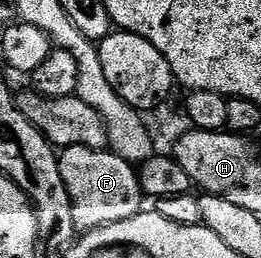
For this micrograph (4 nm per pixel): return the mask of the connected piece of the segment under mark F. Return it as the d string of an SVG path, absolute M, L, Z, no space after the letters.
M68 146L59 153L60 176L64 179L64 188L68 188L68 196L72 204L72 224L75 231L95 230L108 224L116 224L120 220L128 220L143 209L144 195L138 183L138 174L131 163L125 162L109 150L93 150L83 146Z

